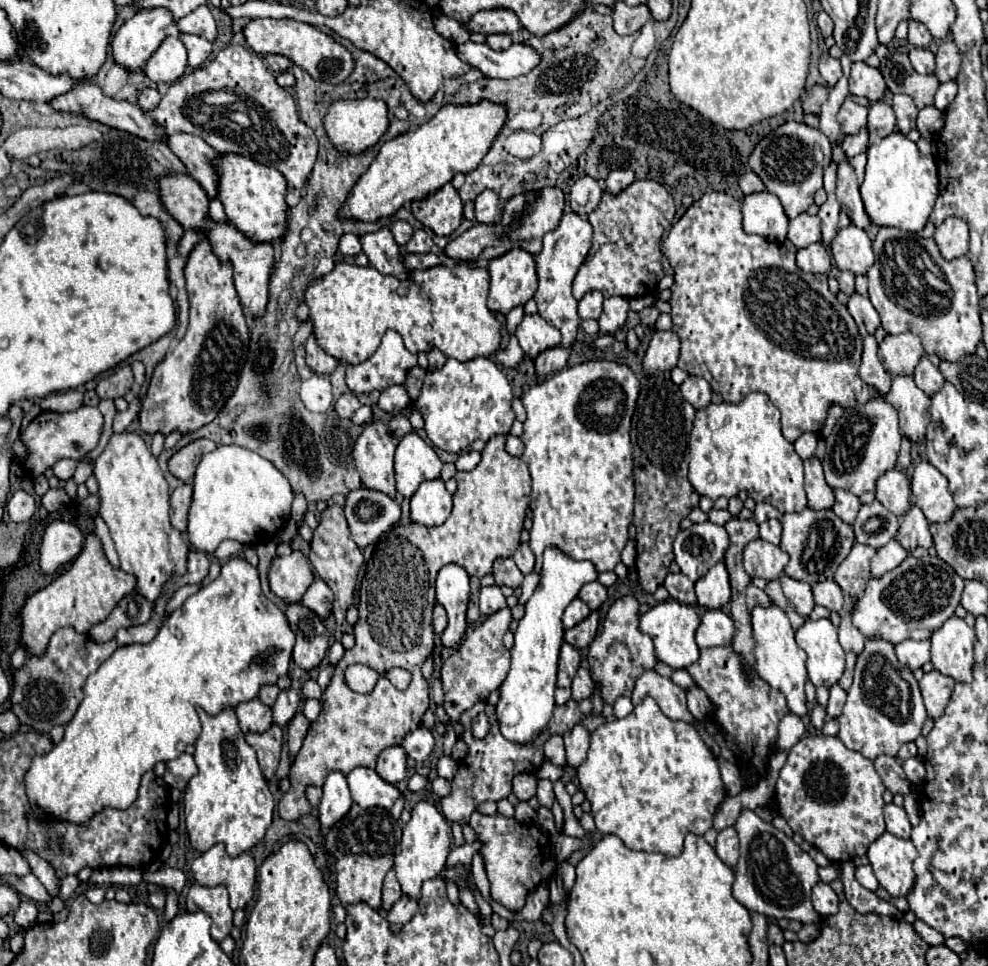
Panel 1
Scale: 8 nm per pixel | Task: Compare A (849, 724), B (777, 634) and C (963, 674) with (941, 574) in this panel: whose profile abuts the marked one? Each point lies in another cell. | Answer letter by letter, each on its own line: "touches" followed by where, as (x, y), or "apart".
A: touches (882, 638)
B: apart
C: touches (941, 626)

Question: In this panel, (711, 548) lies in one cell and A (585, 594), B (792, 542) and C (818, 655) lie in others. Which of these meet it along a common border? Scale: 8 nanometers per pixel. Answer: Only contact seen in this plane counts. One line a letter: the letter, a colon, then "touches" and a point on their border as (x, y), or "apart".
A: apart
B: apart
C: apart

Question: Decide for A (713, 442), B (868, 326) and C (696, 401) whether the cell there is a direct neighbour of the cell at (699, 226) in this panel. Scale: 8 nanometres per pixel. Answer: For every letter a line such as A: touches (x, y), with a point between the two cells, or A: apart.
A: touches (773, 404)
B: touches (854, 321)
C: touches (703, 378)

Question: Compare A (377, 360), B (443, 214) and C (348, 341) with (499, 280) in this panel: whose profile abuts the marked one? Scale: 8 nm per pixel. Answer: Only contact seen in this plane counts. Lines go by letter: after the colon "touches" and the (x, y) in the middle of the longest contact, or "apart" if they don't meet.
A: apart
B: apart
C: touches (488, 293)

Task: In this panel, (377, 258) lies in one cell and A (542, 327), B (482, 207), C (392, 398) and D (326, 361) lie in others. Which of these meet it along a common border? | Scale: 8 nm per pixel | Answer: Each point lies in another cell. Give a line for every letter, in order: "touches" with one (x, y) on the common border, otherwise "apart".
A: apart
B: apart
C: apart
D: apart

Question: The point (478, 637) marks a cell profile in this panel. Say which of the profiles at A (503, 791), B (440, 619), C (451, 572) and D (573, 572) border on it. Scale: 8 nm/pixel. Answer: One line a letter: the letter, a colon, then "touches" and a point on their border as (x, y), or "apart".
A: touches (475, 703)
B: apart
C: touches (462, 638)
D: touches (508, 671)

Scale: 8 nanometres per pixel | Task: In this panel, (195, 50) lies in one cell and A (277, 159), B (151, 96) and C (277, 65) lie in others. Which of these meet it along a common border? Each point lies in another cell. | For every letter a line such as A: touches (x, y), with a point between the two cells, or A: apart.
A: touches (201, 65)
B: apart
C: apart

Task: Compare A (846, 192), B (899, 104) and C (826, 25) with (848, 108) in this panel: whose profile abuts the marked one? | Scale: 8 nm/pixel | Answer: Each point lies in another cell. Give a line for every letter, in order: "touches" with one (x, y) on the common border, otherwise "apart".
A: apart
B: apart
C: apart

